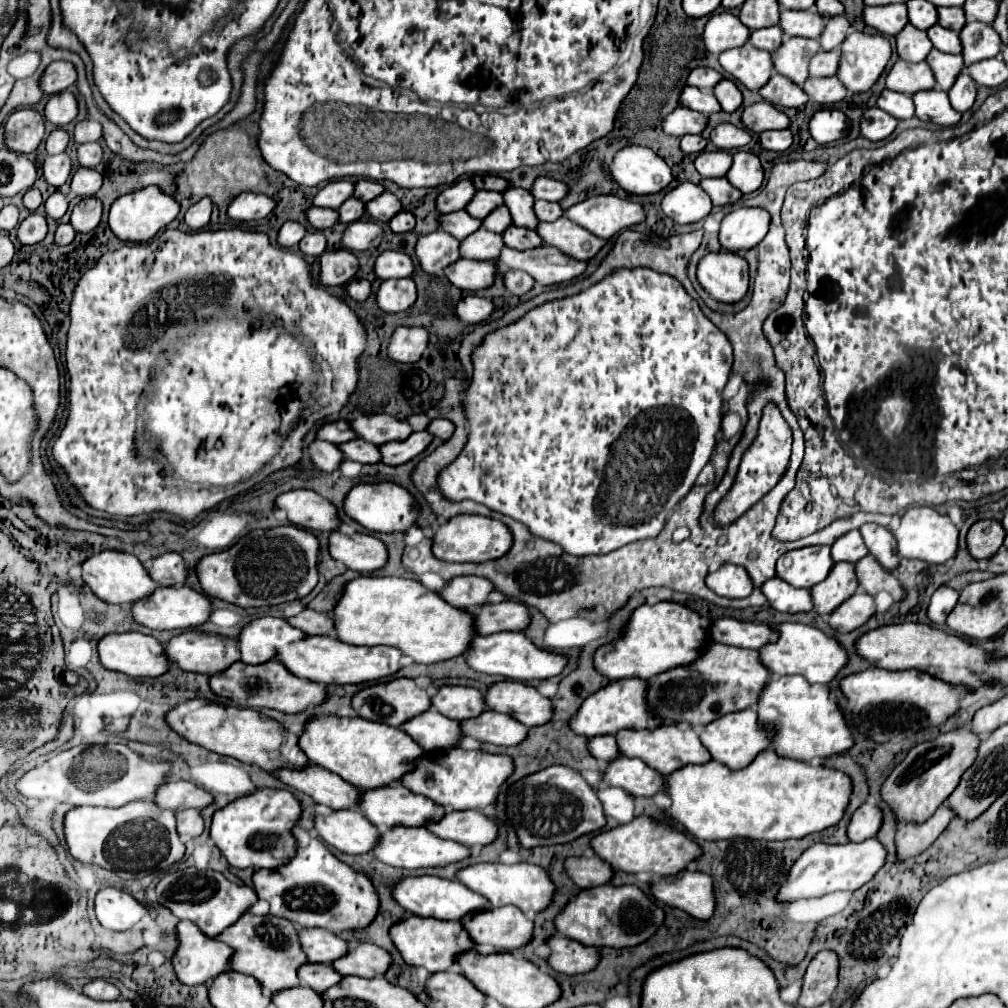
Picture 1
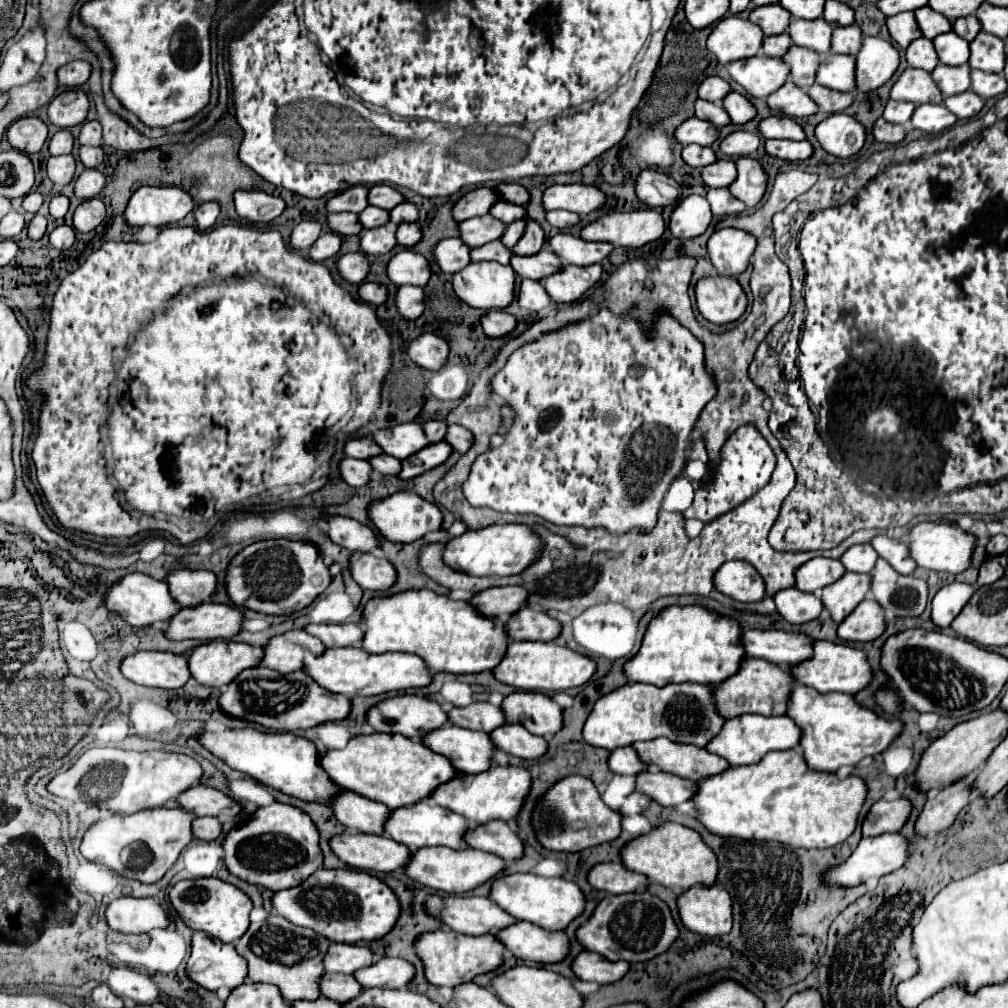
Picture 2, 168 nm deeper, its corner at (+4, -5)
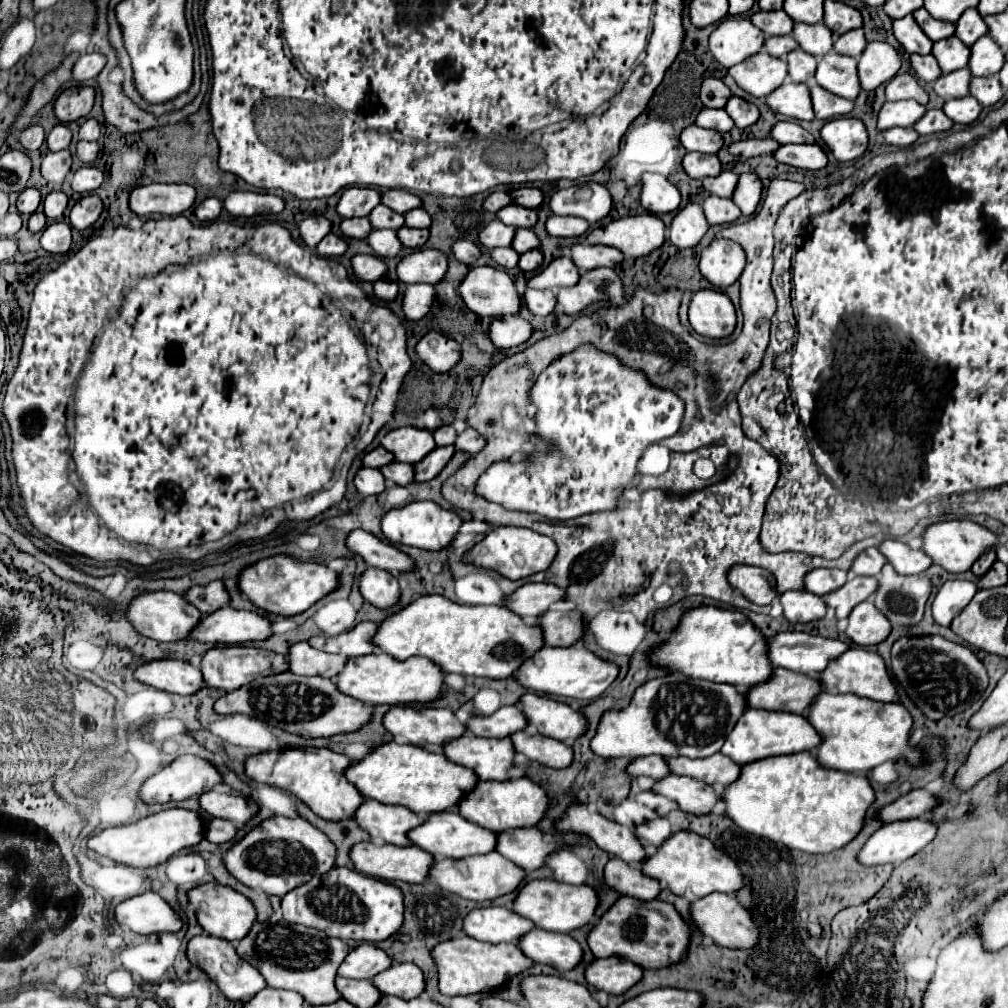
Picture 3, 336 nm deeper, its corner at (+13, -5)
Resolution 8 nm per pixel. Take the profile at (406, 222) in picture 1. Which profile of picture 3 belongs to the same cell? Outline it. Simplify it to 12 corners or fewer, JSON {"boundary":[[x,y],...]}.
{"boundary":[[401,227],[397,237],[403,247],[421,247],[427,229]]}

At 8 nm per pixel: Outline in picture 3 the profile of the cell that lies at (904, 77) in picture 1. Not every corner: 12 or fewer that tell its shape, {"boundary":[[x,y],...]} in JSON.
{"boundary":[[895,75],[887,87],[887,101],[915,99],[927,105],[929,97],[919,81]]}

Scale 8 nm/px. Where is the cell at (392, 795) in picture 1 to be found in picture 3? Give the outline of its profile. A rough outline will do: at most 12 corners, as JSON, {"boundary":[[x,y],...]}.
{"boundary":[[457,811],[429,815],[407,839],[435,861],[495,847],[495,833]]}

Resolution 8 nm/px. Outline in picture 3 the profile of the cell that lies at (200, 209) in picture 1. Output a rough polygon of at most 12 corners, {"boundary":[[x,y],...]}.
{"boundary":[[215,197],[195,209],[199,221],[213,221],[219,217],[221,205]]}

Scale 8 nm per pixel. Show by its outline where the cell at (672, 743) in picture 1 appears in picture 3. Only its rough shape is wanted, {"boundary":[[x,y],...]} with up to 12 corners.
{"boundary":[[721,753],[703,759],[667,757],[671,773],[725,787],[741,765]]}

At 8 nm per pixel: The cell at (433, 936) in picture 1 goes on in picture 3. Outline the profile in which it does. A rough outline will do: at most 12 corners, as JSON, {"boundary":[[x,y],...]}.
{"boundary":[[441,941],[431,957],[449,997],[491,991],[531,967],[515,943]]}

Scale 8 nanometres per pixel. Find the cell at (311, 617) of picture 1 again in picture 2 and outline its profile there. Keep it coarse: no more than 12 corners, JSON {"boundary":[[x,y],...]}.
{"boundary":[[308,625],[326,647],[352,647],[364,639],[360,625]]}

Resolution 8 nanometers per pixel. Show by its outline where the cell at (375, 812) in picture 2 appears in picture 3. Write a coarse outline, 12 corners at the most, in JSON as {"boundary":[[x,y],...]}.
{"boundary":[[365,799],[353,821],[375,843],[411,845],[405,833],[423,823],[405,807]]}

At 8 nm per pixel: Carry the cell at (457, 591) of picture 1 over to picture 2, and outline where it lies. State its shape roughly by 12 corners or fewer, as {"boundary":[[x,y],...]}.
{"boundary":[[492,587],[470,603],[488,617],[508,617],[528,601],[524,587]]}

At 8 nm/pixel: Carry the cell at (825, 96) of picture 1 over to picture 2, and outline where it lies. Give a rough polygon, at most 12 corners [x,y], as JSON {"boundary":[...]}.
{"boundary":[[814,83],[808,95],[828,115],[848,109],[854,93]]}

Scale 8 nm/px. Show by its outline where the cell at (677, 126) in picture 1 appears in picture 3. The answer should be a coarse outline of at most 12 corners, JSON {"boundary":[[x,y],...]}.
{"boundary":[[697,125],[681,131],[681,145],[687,151],[717,153],[723,135]]}

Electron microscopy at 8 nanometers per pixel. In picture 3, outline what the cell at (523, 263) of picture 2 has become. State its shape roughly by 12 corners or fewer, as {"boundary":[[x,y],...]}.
{"boundary":[[555,257],[527,281],[531,289],[575,285],[577,267],[569,257]]}

